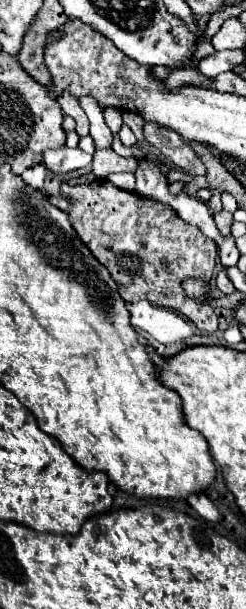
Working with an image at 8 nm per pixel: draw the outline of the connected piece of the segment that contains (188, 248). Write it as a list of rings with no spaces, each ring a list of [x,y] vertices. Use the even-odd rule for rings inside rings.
[[[93,180],[81,186],[61,184],[61,196],[69,200],[67,214],[73,230],[111,272],[125,302],[149,300],[153,306],[179,312],[205,334],[217,330],[213,308],[205,302],[187,298],[181,286],[185,278],[211,282],[217,256],[217,244],[213,240],[199,228],[183,222],[169,206],[121,190],[109,180]]]

